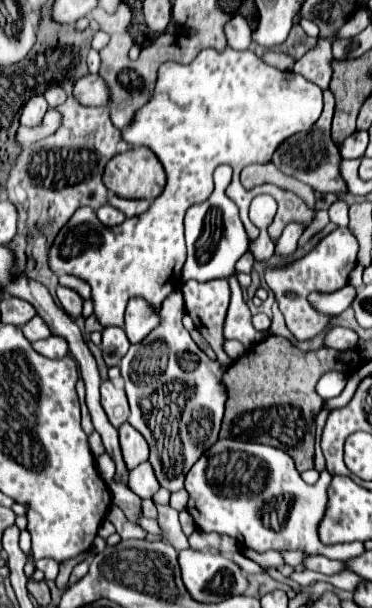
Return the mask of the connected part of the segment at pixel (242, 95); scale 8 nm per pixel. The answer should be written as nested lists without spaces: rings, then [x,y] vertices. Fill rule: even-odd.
[[[227,47],[219,53],[205,49],[189,65],[175,61],[163,63],[153,99],[149,99],[149,103],[135,113],[129,127],[121,131],[123,141],[145,145],[157,155],[167,173],[163,193],[151,201],[145,213],[125,219],[115,227],[101,225],[91,207],[79,207],[51,245],[47,255],[51,271],[75,275],[91,285],[93,315],[103,327],[123,327],[123,313],[127,301],[133,297],[145,299],[157,313],[163,299],[177,287],[186,261],[185,211],[189,205],[205,201],[213,193],[213,171],[219,165],[231,165],[233,169],[227,195],[237,203],[249,239],[257,239],[259,235],[259,229],[249,221],[247,213],[253,197],[261,193],[269,193],[279,205],[269,225],[273,241],[281,237],[281,231],[291,221],[309,225],[315,211],[295,193],[275,185],[263,185],[263,191],[247,191],[239,183],[239,171],[251,163],[269,163],[279,143],[295,133],[309,131],[321,111],[323,95],[315,83],[297,73],[279,71],[251,51]]]

